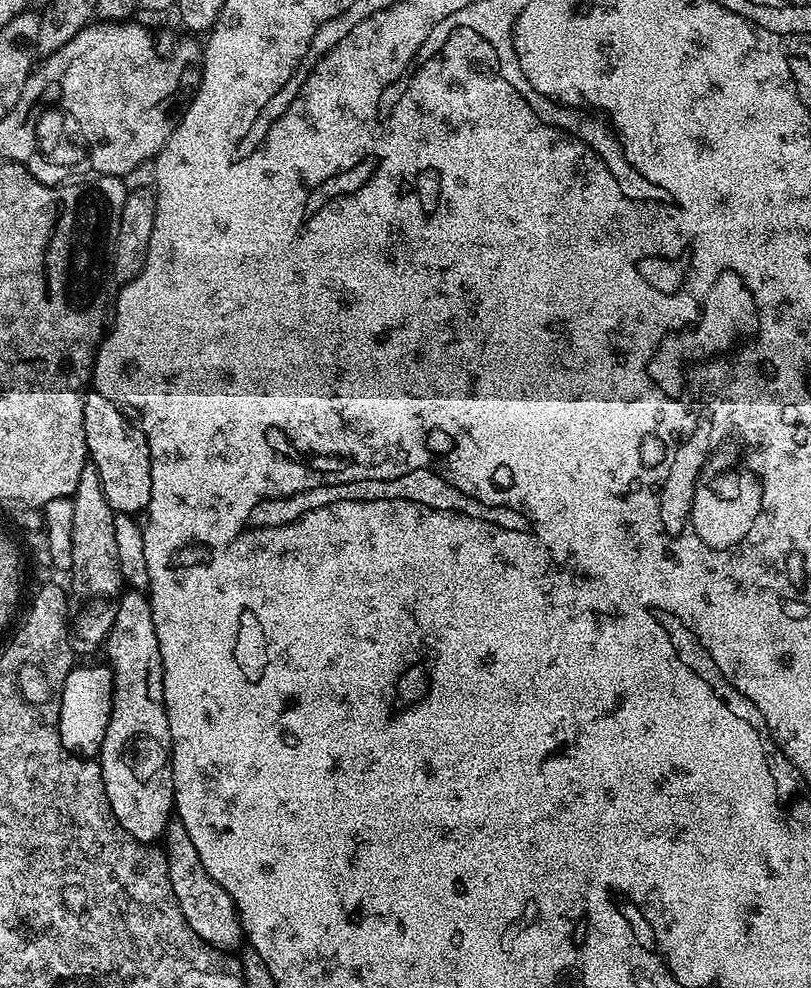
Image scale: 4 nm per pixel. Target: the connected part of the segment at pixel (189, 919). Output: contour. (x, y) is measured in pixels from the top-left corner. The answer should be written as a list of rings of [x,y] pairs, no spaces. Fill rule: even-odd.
[[[179,822],[169,823],[162,844],[168,857],[170,886],[174,890],[174,898],[178,898],[178,906],[190,930],[194,930],[194,934],[198,934],[198,938],[205,940],[212,948],[225,954],[235,953],[235,948],[246,940],[244,928],[240,924],[240,913],[230,894],[226,894],[226,890],[222,890],[222,886],[218,886],[218,882],[206,874],[206,866],[202,866],[202,858],[198,858],[198,849],[194,847],[194,842],[190,842],[186,826]]]

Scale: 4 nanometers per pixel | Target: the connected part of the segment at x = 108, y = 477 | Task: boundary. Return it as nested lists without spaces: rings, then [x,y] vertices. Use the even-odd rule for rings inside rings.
[[[95,390],[84,398],[84,433],[91,467],[98,470],[106,502],[117,514],[140,514],[150,502],[150,446],[143,427],[131,424],[108,396]]]

